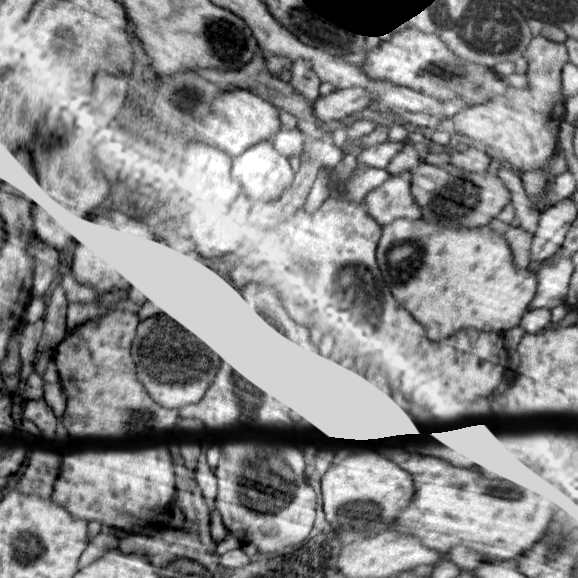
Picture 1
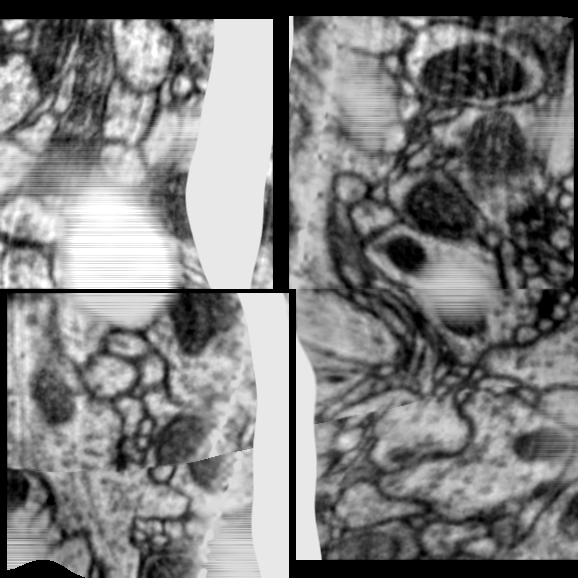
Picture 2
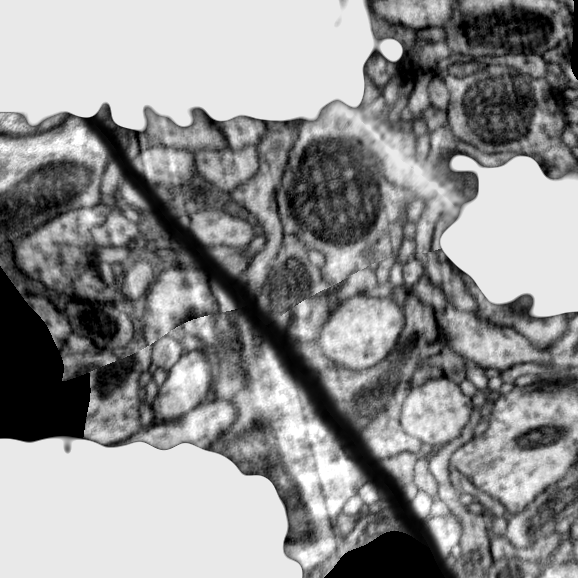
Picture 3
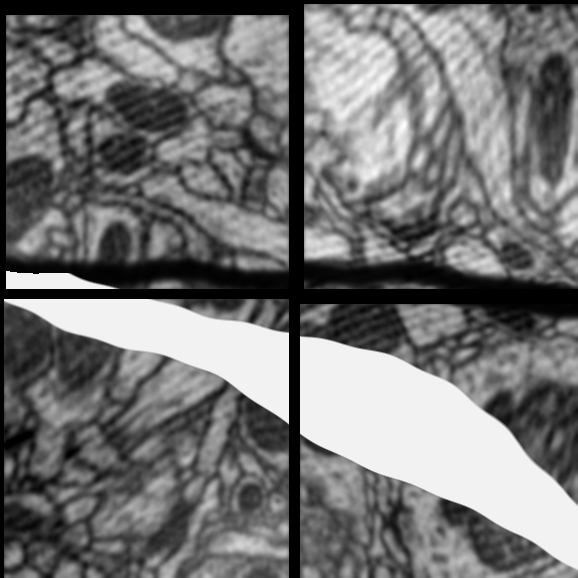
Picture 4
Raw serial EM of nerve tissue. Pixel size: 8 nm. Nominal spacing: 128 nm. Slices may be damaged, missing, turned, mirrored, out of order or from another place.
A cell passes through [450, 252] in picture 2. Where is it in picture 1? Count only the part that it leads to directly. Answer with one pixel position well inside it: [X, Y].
[462, 281]

